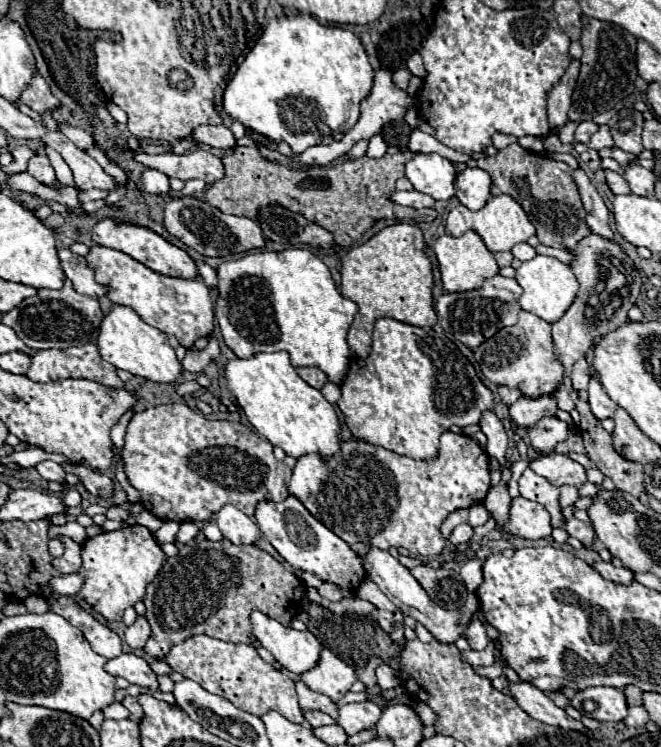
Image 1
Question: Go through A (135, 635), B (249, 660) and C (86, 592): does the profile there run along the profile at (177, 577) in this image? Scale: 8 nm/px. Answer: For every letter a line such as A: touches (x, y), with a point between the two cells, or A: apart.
A: touches (150, 631)
B: touches (210, 637)
C: touches (154, 578)

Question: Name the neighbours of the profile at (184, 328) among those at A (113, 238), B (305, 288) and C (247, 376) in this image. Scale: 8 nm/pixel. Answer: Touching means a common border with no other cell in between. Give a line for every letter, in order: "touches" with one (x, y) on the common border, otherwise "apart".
A: touches (144, 264)
B: touches (213, 307)
C: apart

